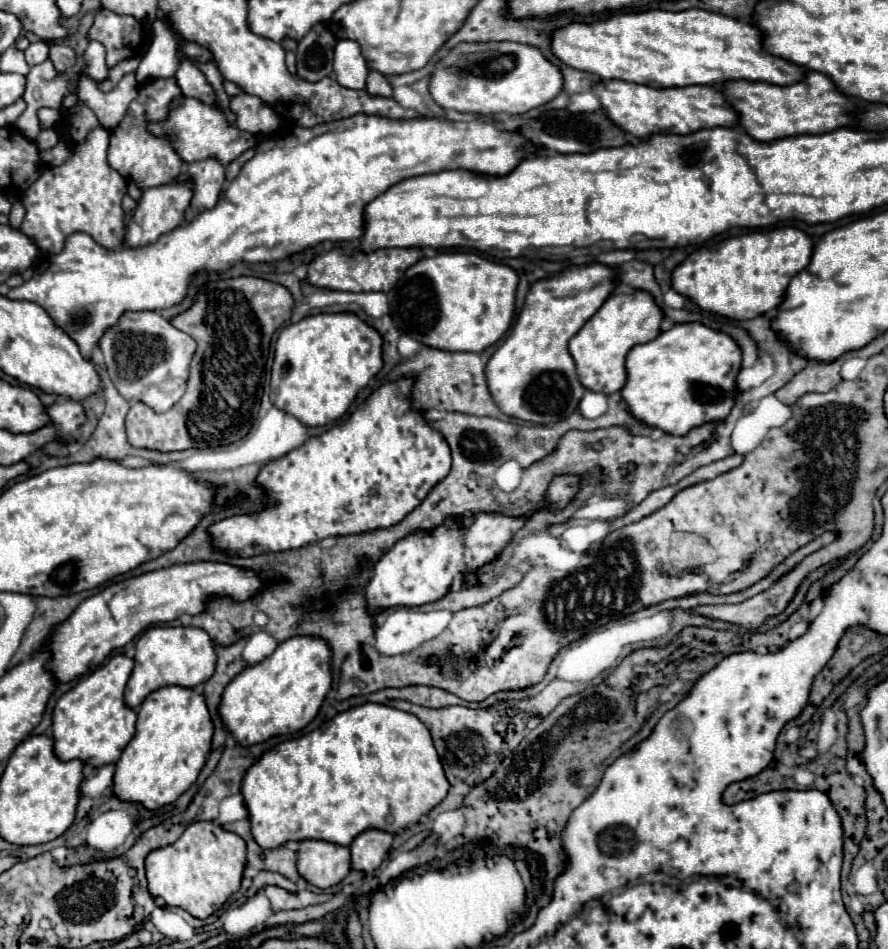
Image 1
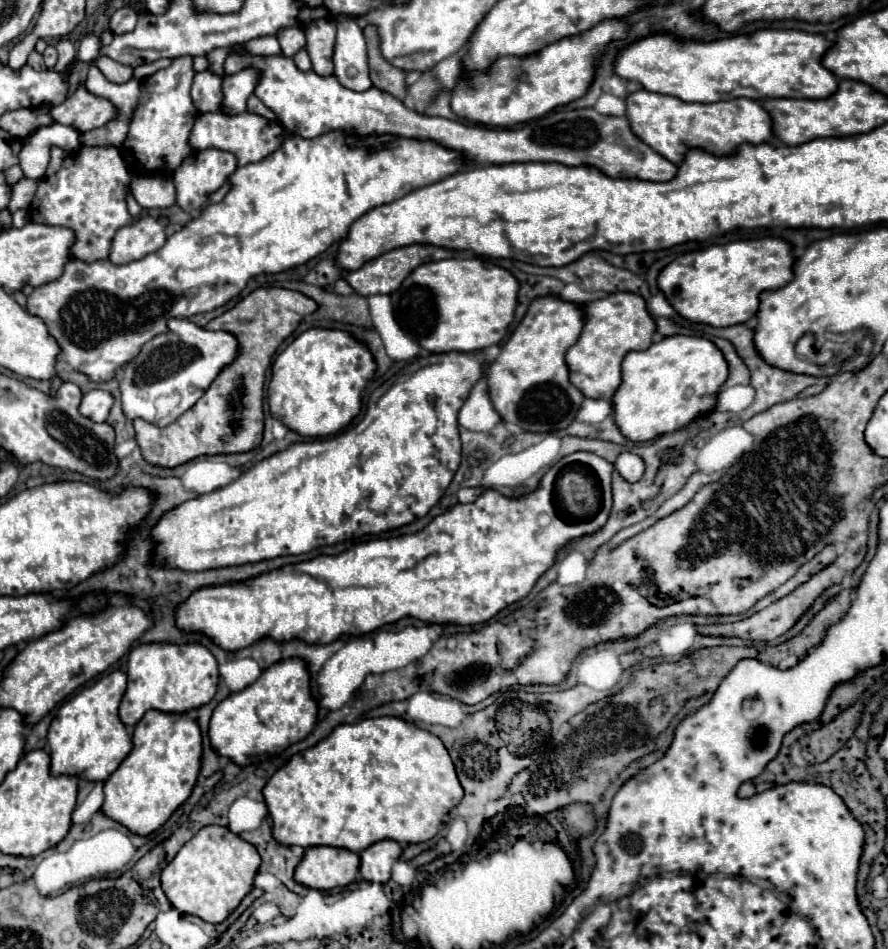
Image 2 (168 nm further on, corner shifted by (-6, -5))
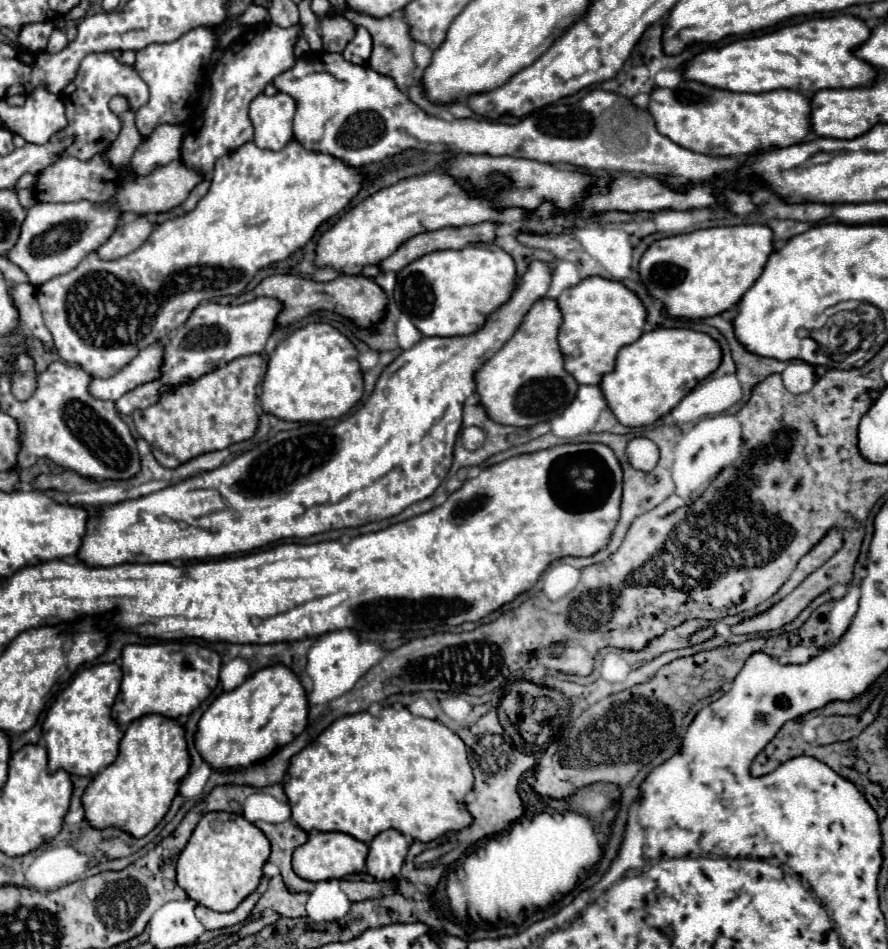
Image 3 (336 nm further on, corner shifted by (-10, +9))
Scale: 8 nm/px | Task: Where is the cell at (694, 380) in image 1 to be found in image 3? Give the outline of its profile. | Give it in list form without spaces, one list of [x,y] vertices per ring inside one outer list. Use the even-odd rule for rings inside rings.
[[[656,328],[620,348],[616,368],[614,372],[604,374],[600,390],[620,424],[632,428],[650,426],[672,412],[698,382],[714,374],[720,362],[722,348],[712,336],[690,328]]]

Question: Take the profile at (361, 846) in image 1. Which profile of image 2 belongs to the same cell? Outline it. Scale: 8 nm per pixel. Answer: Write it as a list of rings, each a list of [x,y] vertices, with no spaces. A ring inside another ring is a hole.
[[[382,840],[372,844],[370,848],[366,848],[360,858],[360,874],[364,880],[368,882],[380,882],[386,884],[390,880],[392,874],[392,866],[394,862],[400,858],[402,854],[402,846],[394,840]]]

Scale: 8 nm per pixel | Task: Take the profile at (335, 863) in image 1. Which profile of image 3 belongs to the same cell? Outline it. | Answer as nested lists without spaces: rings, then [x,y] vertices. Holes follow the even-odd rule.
[[[314,832],[314,836],[310,834],[306,844],[296,848],[292,858],[292,868],[304,880],[312,880],[312,882],[334,880],[346,874],[362,872],[366,856],[368,856],[368,846],[344,832]]]

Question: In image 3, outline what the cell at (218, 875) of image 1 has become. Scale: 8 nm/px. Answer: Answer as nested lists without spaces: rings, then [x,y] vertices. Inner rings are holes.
[[[208,812],[178,856],[176,882],[194,902],[216,912],[230,912],[258,888],[268,856],[270,842],[252,822],[234,812]]]

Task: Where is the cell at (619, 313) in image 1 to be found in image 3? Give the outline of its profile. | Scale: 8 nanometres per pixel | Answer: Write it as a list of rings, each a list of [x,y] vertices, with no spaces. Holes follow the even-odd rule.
[[[590,276],[578,286],[564,290],[558,296],[564,322],[558,342],[564,354],[564,368],[578,384],[600,384],[602,376],[614,370],[616,354],[622,346],[636,342],[642,336],[648,310],[642,300],[618,280]]]

